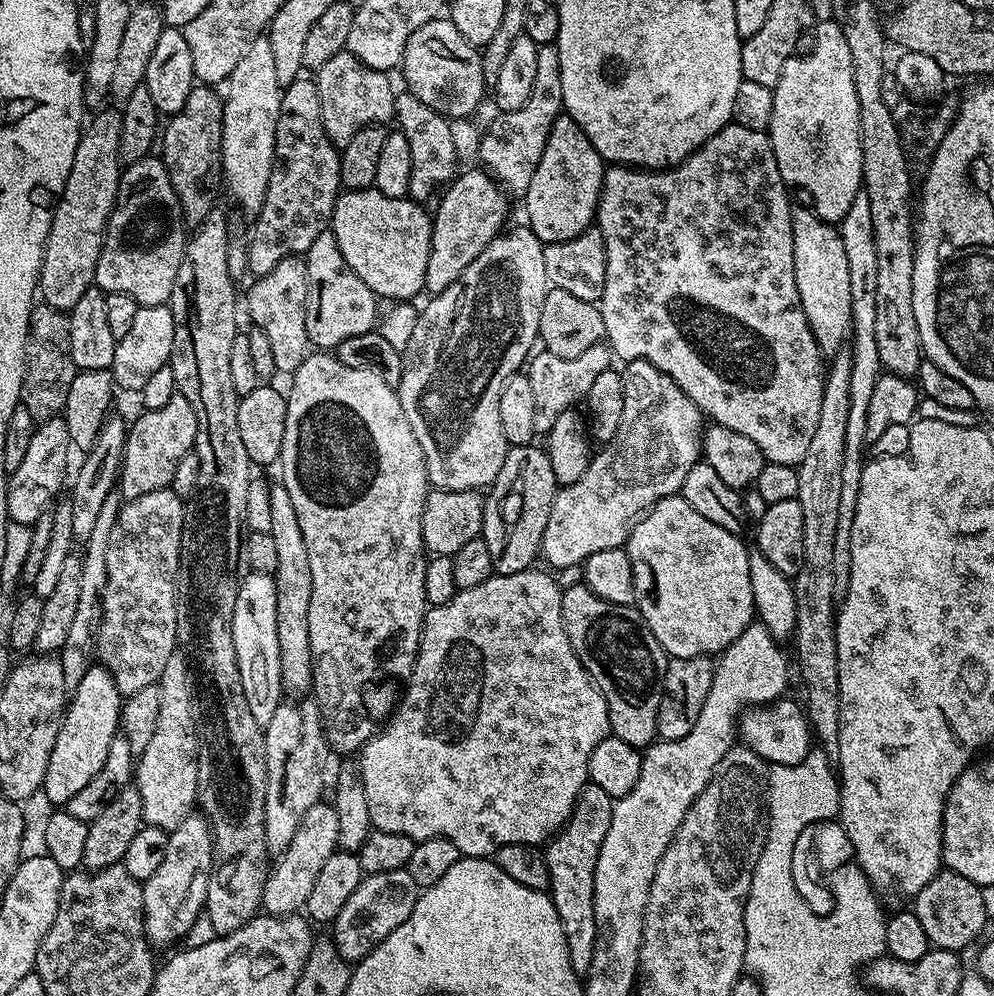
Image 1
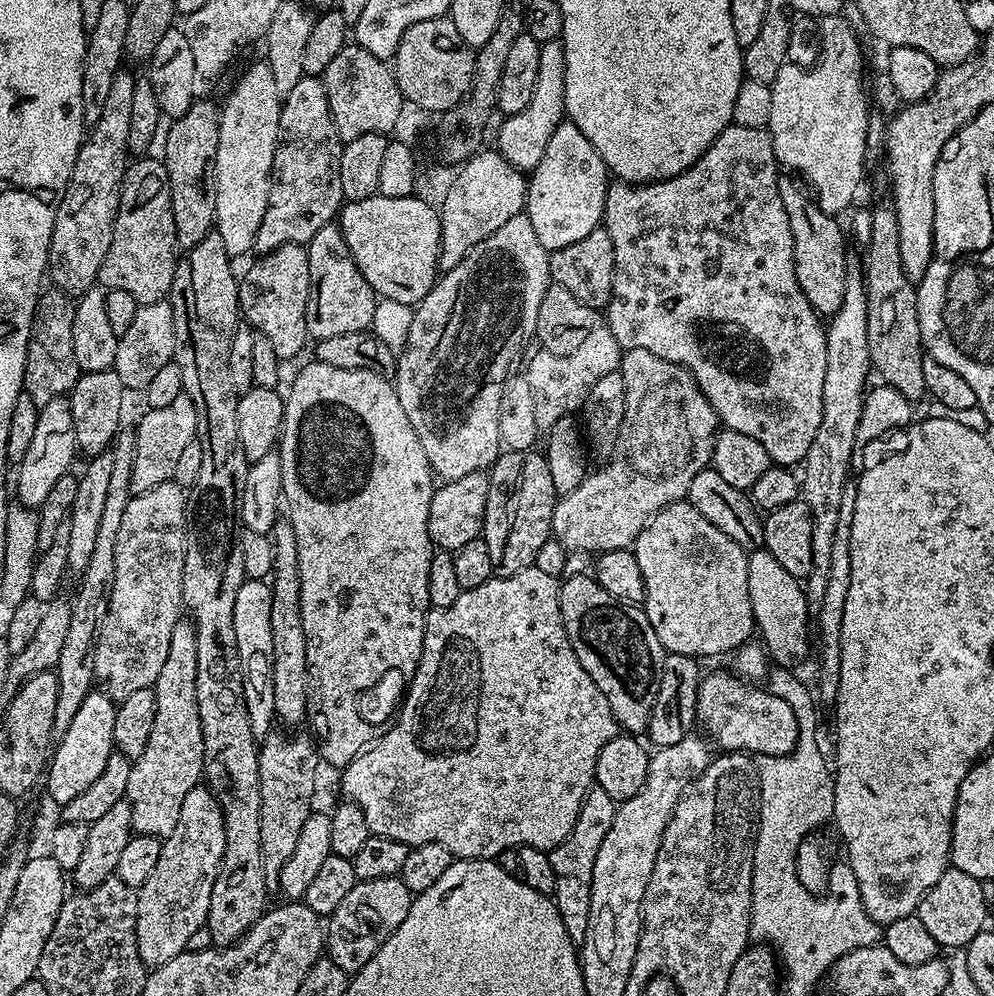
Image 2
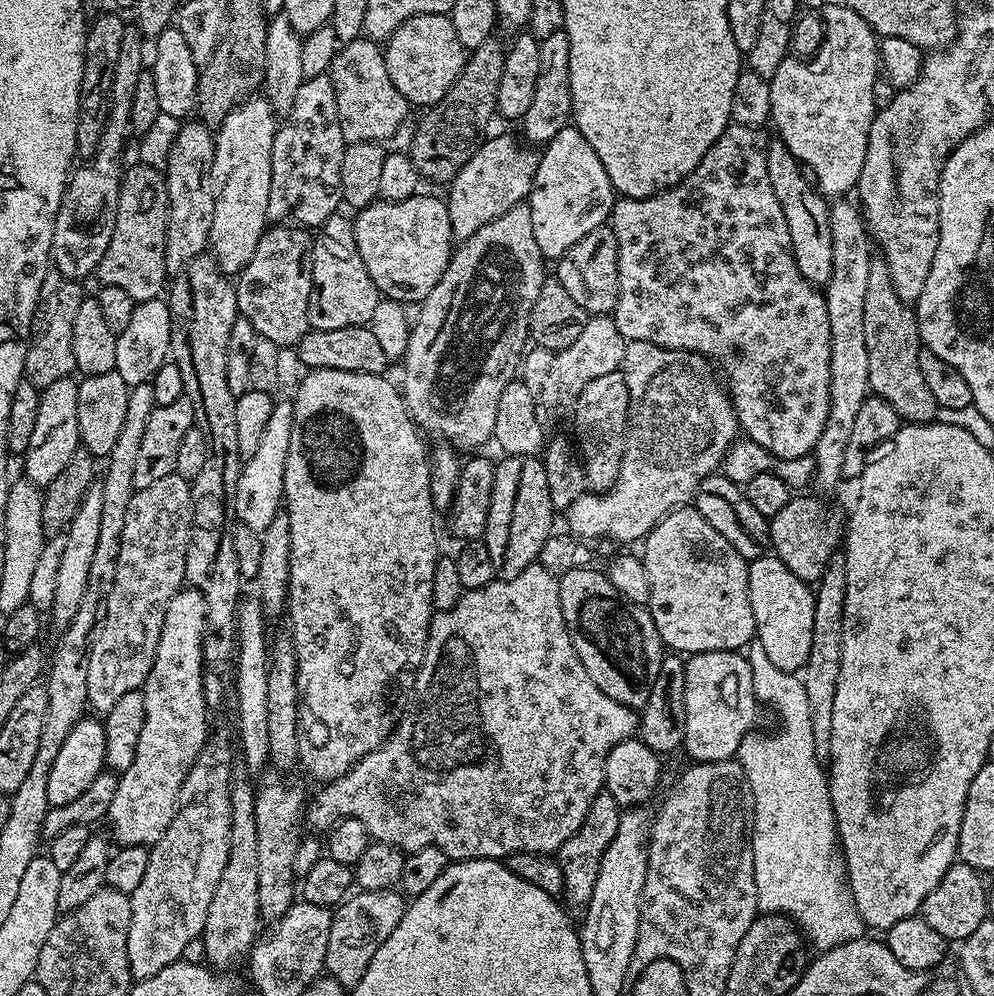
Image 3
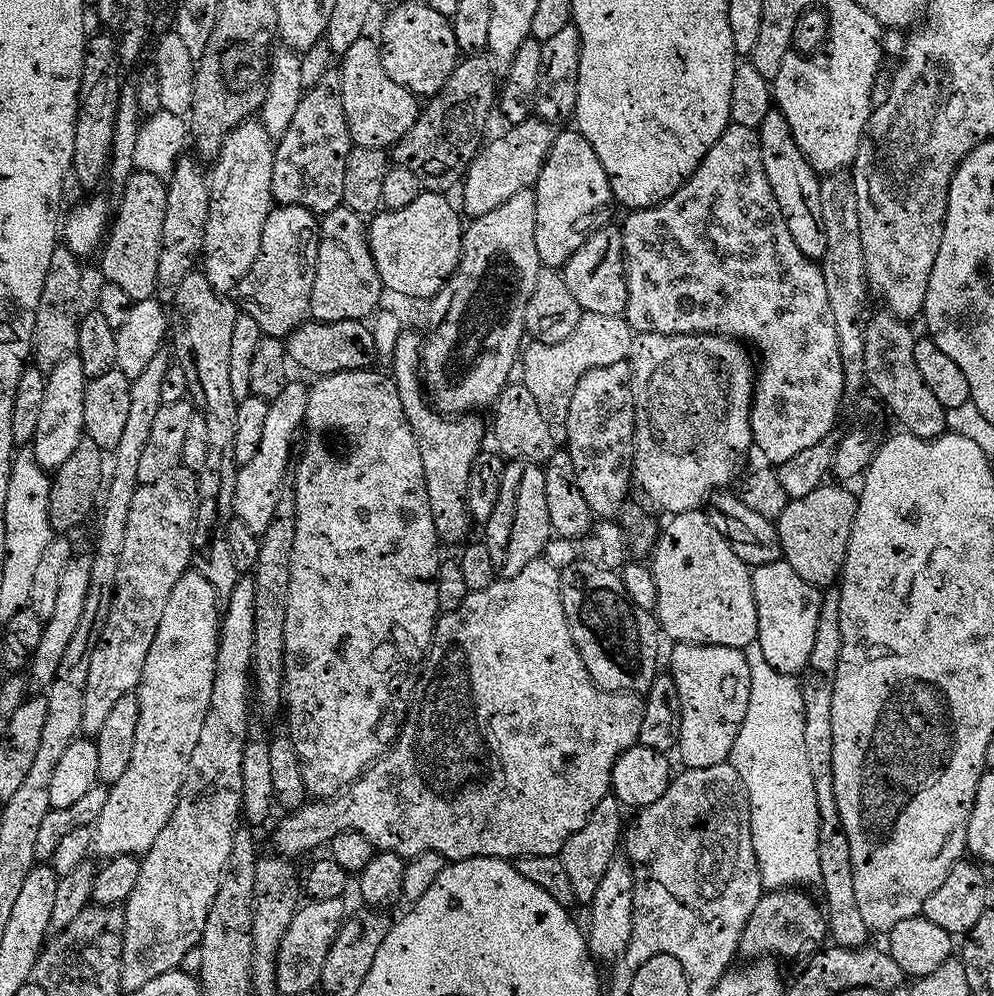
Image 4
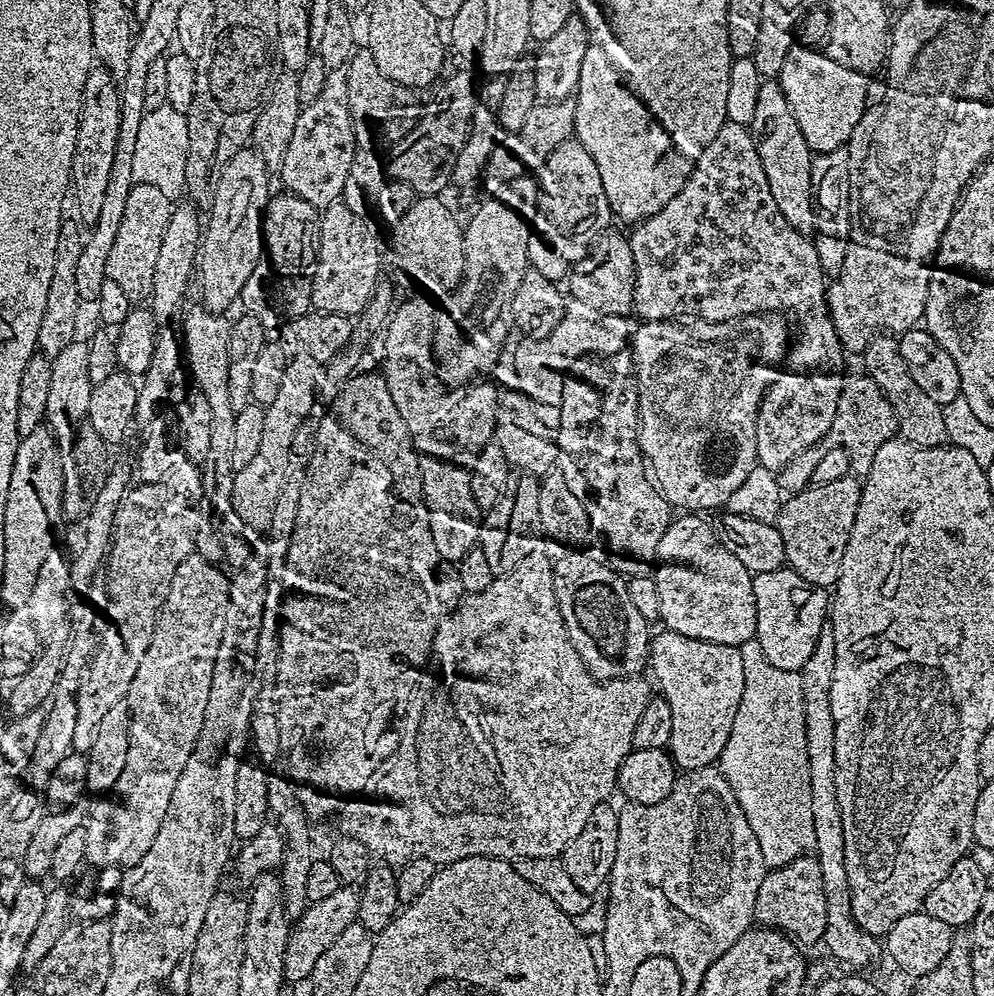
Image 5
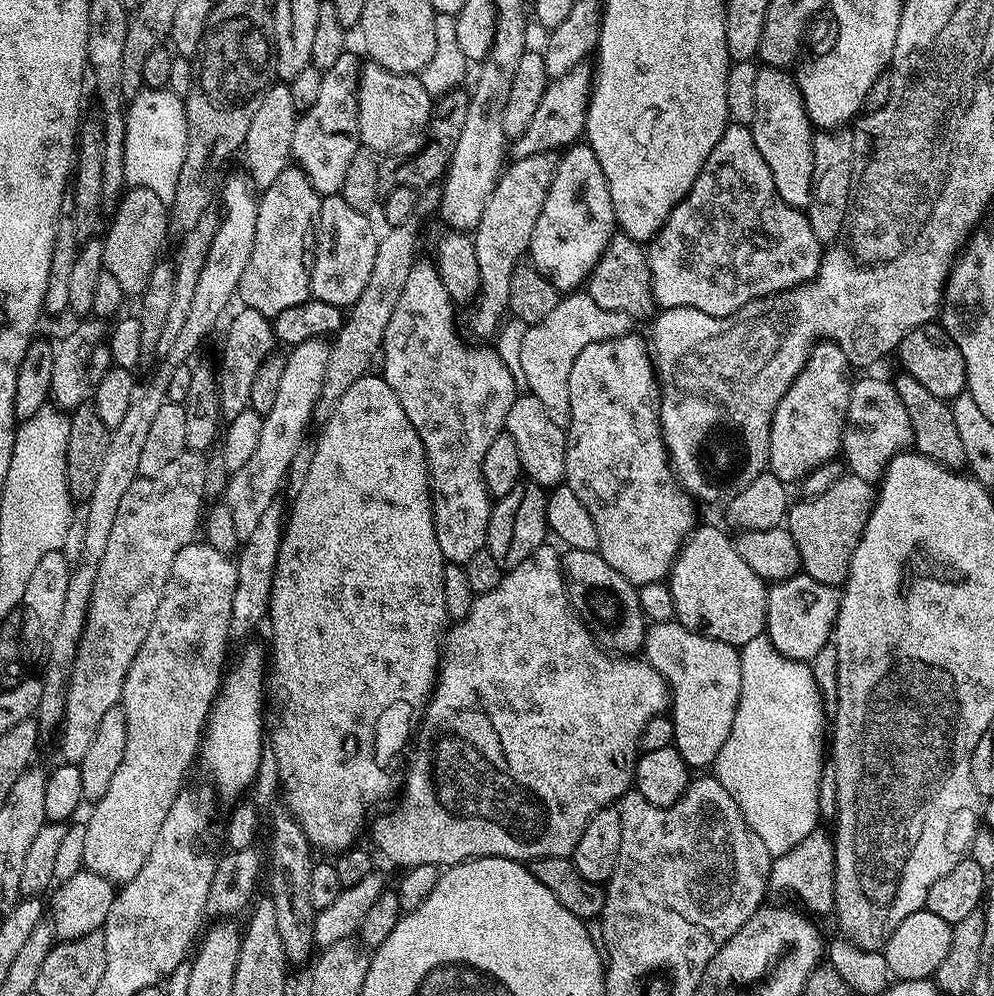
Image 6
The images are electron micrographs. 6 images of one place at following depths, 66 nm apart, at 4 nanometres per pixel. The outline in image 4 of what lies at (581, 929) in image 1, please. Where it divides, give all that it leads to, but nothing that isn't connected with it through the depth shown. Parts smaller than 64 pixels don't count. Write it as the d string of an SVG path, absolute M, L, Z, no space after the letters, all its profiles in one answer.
M609 794L590 810L590 818L586 818L586 826L574 833L569 840L564 842L558 853L562 866L566 869L566 875L570 877L570 886L574 886L574 894L577 901L591 902L598 886L602 882L602 876L610 867L613 860L617 859L618 849L622 844L622 833L626 828L626 816L622 811L622 805L615 796Z

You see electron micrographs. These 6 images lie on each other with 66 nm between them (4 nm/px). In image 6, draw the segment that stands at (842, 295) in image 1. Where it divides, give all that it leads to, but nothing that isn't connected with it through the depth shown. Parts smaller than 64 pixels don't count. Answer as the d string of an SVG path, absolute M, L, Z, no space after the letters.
M761 67L754 82L754 106L756 113L750 125L754 146L758 146L758 154L766 158L766 166L770 166L770 174L774 174L774 186L782 202L792 208L807 209L813 201L814 125L804 109L795 75L782 68Z

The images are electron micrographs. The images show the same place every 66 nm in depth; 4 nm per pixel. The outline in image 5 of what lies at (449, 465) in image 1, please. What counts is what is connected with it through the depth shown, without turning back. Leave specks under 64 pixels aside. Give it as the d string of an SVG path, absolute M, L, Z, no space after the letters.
M525 174L514 178L508 184L503 185L499 189L500 192L493 200L484 200L476 208L476 213L464 224L464 253L466 254L466 262L468 265L464 268L464 279L460 281L457 288L447 293L448 300L442 304L442 315L436 321L436 342L434 351L436 353L436 367L443 379L452 386L467 386L473 382L479 381L483 372L488 372L500 360L500 351L504 348L504 343L508 340L508 335L514 332L516 318L514 316L514 294L518 294L518 286L522 286L522 278L528 272L530 267L528 263L528 255L530 254L530 238L534 235L532 220L536 216L536 207L540 201L540 186L537 177L532 174Z

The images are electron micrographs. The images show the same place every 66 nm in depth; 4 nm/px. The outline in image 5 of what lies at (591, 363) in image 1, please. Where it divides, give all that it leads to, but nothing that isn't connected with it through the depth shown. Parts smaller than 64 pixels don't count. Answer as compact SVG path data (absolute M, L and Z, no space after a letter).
M572 300L564 309L562 322L544 338L528 338L516 352L516 372L520 375L519 391L524 392L541 409L558 410L562 406L564 377L572 365L590 356L612 356L629 347L634 331L633 321L618 314L601 314L586 302Z

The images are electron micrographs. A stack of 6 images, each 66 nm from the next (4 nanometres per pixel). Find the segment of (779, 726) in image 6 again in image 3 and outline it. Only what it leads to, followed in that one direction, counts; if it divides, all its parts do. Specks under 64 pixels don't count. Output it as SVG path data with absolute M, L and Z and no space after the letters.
M758 642L748 645L746 655L752 671L757 701L761 705L769 704L774 711L780 712L781 720L780 729L773 736L749 734L740 743L735 755L752 787L750 839L754 858L757 909L764 914L787 914L803 929L806 936L808 931L816 950L825 950L842 942L861 939L866 932L865 922L852 900L845 873L838 864L836 869L836 864L832 861L838 842L836 815L832 809L825 765L816 756L814 726L810 726L810 698L805 681L795 672L778 670L778 666L770 662L766 650L762 650Z

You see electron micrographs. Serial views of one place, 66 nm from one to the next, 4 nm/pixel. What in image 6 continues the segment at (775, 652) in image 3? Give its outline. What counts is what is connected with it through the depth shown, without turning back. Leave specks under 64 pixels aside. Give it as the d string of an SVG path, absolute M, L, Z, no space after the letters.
M803 574L789 580L777 580L768 588L768 622L770 642L790 660L811 662L814 654L833 639L841 593L831 584L823 584Z

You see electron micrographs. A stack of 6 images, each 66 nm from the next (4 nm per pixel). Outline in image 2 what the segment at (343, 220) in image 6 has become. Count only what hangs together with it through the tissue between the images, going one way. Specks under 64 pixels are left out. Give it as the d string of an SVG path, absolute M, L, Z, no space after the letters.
M339 223L322 226L318 234L308 241L310 262L310 298L306 306L306 330L313 341L335 338L337 334L354 334L371 329L378 297L376 291L362 278L362 270L346 246Z

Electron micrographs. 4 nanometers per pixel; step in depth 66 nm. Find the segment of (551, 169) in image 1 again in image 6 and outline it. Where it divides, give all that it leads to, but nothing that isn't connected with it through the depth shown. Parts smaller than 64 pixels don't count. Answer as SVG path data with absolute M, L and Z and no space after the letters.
M577 142L563 149L528 247L531 267L537 268L557 290L579 289L617 228L606 174L602 174L592 147L586 142Z

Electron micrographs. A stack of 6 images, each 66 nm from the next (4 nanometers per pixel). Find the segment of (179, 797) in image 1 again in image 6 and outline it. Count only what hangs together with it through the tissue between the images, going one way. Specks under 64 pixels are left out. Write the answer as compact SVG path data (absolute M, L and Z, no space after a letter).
M193 542L182 546L178 550L178 558L174 558L174 566L170 570L170 578L162 590L162 602L158 602L158 614L154 614L154 622L150 622L150 630L146 633L146 642L134 654L134 662L126 674L124 689L120 695L120 704L126 714L126 751L122 753L122 762L114 773L114 779L110 781L110 787L106 789L106 794L102 794L100 800L91 805L92 813L86 817L86 854L84 855L84 868L94 874L102 874L102 878L113 882L127 882L142 870L146 863L146 857L150 855L150 850L154 847L154 841L158 838L158 830L162 830L162 822L166 822L166 814L170 814L170 806L174 806L176 796L185 787L184 775L188 772L188 767L192 764L192 759L197 759L198 753L202 748L202 737L206 731L206 721L212 711L216 694L222 683L222 671L220 666L224 662L224 650L230 641L230 602L234 600L234 586L236 585L236 565L233 557L226 554L218 554L214 546L207 542Z

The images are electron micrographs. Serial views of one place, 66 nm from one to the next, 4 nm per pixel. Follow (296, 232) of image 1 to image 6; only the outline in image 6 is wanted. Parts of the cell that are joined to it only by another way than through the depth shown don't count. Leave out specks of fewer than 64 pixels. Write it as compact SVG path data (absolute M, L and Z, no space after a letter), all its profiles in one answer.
M345 50L342 58L334 62L334 66L323 69L322 87L314 106L299 113L294 126L292 160L321 197L335 196L339 193L342 181L346 179L350 158L354 158L356 151L362 147L356 101L361 71L362 60L359 60L352 50Z

